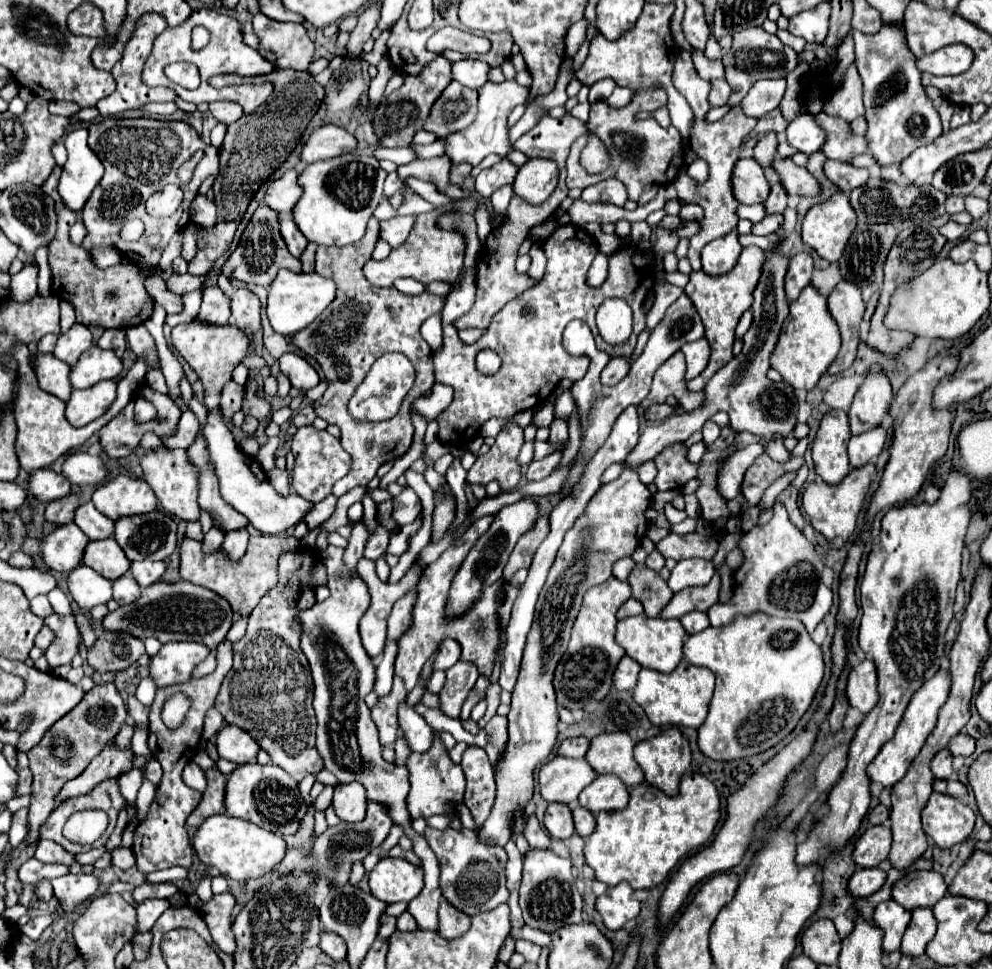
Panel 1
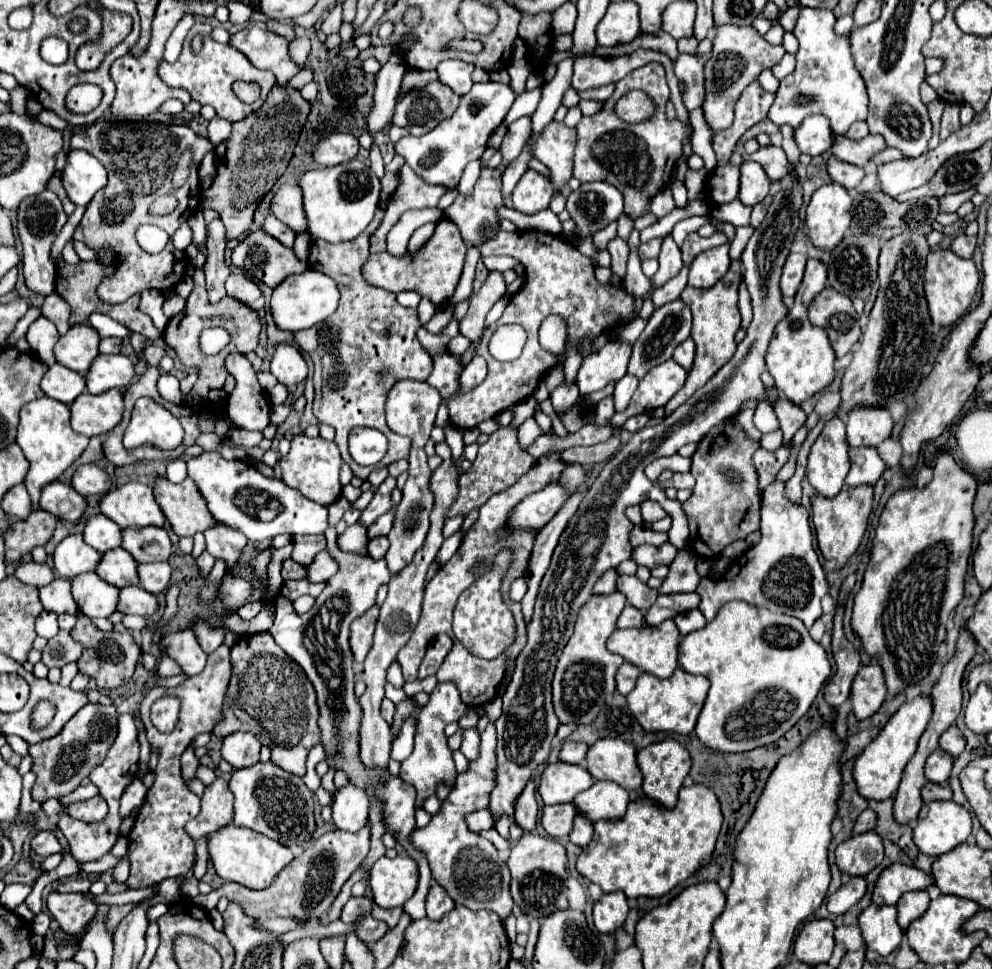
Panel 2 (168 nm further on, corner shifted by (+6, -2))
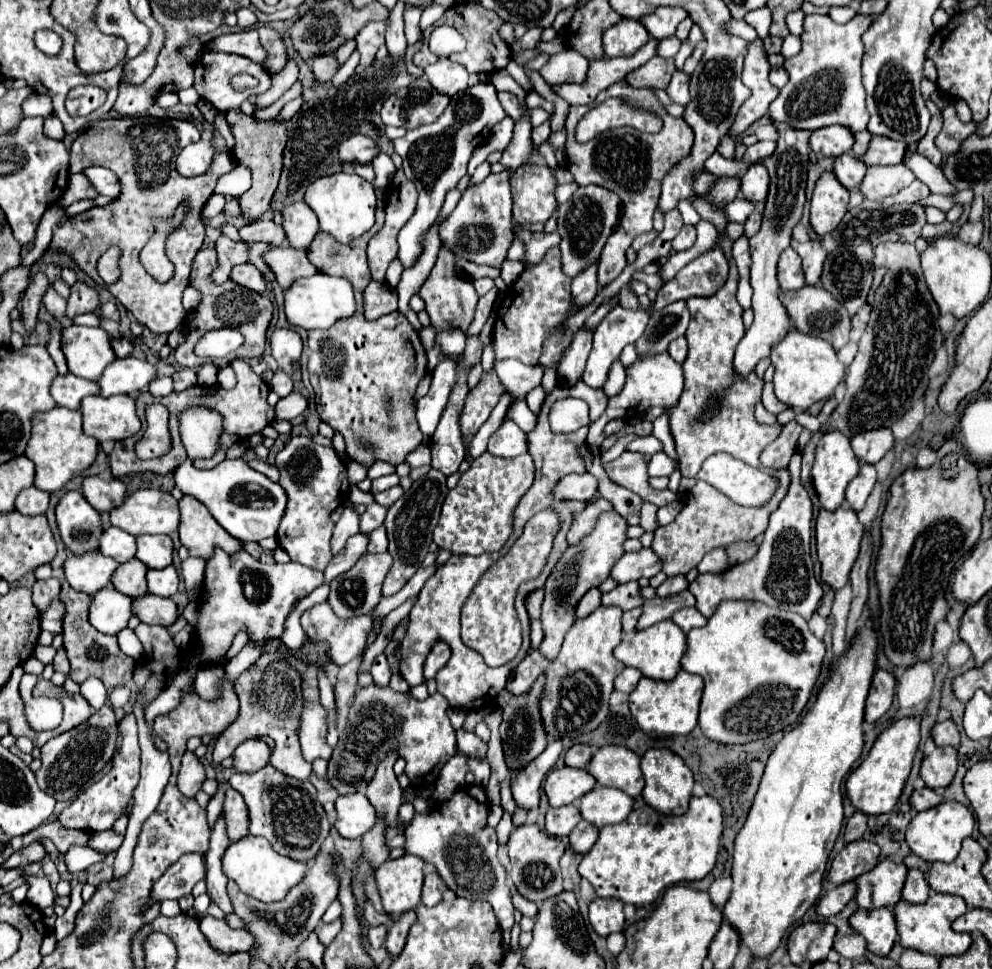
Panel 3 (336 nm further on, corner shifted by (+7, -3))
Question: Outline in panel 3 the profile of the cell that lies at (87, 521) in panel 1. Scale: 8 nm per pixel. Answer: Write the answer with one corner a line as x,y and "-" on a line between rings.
110,526
110,528
102,530
98,550
104,556
114,558
116,562
126,562
136,554
136,538
116,526

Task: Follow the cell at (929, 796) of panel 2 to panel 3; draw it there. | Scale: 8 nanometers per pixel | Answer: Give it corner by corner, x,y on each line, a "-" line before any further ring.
932,788
914,790
914,792
912,792
912,798
910,798
910,804
912,804
918,812
928,810
928,808
932,808
932,806
940,804
940,802
942,802
940,792
936,792
936,790
932,790

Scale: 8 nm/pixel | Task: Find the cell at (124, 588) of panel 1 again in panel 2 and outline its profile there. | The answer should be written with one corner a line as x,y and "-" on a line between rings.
127,587
121,589
119,595
119,607
117,611
125,615
141,615
141,617
151,617
159,609
157,597
141,587

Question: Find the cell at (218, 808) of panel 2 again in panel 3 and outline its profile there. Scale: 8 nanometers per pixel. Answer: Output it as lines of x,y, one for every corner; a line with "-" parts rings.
234,788
226,790
224,798
224,820
226,820
226,832
230,842
240,840
242,836
248,834
248,810
242,800
242,794
236,792

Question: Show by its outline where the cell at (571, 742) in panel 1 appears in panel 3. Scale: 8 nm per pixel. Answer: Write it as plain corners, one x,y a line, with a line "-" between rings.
574,744
568,752
566,752
566,756
564,756
564,762
566,762
566,766
570,766
570,768
586,768
588,766
588,762
590,762
590,758
592,758
592,748
590,746
586,746
586,744

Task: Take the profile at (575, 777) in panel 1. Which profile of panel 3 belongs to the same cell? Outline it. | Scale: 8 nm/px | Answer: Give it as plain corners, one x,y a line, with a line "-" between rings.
554,768
548,772
544,780
544,792
550,800
550,806
564,806
574,804
586,792
594,788
596,780
586,770
576,768

